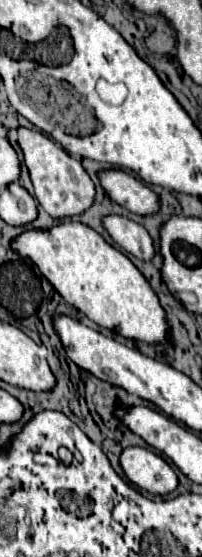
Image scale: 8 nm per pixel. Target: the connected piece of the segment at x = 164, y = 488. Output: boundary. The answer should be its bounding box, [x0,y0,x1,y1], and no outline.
[120,448,178,494]

